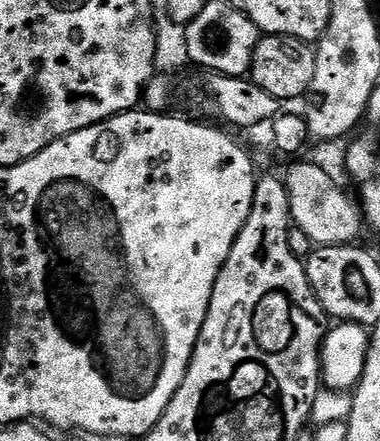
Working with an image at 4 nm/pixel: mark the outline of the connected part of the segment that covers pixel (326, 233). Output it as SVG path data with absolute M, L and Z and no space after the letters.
M298 161L284 173L284 180L290 200L290 220L297 229L304 231L311 246L348 245L359 240L364 230L362 208L334 182L328 170L310 161Z

